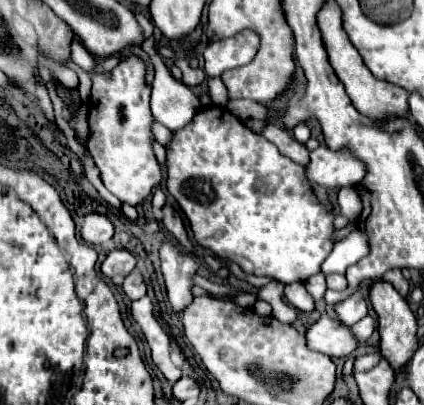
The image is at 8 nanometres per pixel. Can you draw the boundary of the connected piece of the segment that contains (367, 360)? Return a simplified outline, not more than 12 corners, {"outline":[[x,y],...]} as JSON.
{"outline":[[366,354],[354,360],[354,372],[366,371],[378,364],[380,356]]}

